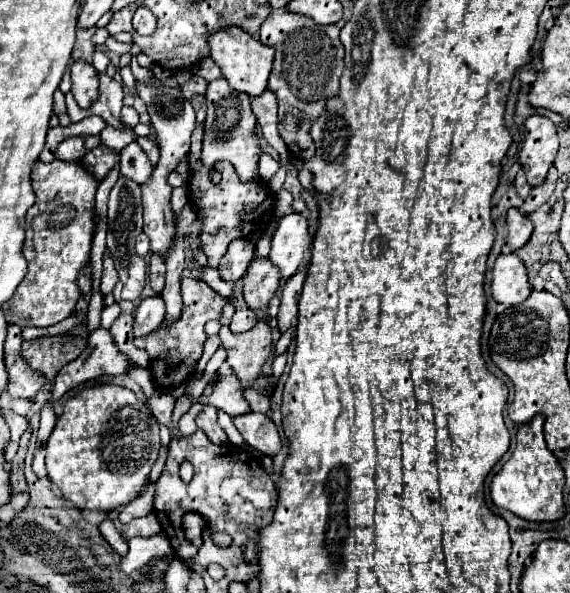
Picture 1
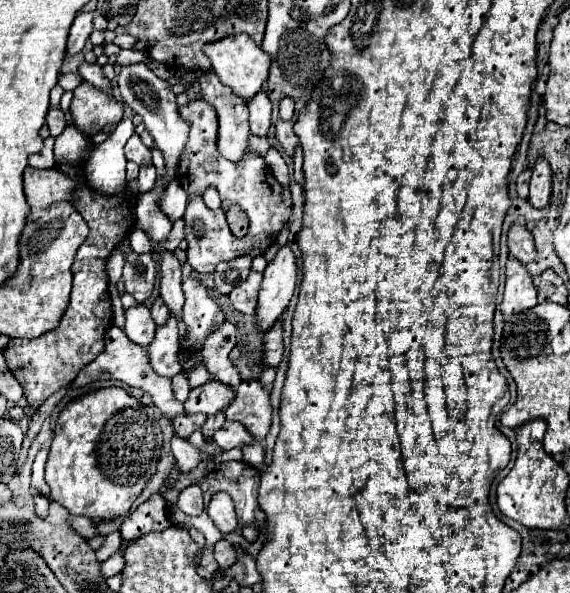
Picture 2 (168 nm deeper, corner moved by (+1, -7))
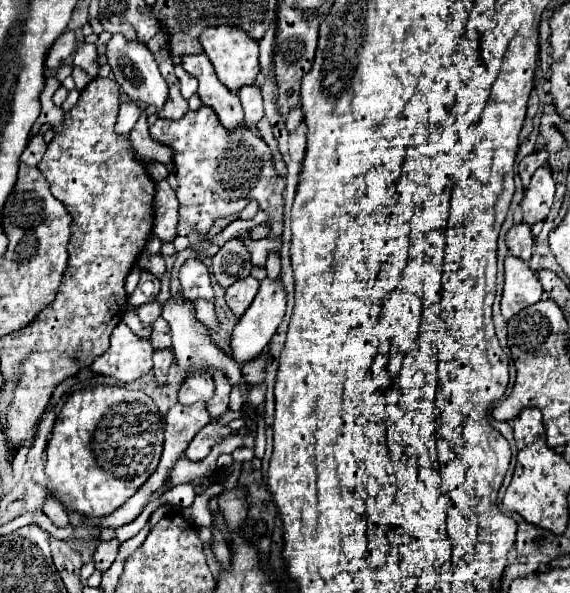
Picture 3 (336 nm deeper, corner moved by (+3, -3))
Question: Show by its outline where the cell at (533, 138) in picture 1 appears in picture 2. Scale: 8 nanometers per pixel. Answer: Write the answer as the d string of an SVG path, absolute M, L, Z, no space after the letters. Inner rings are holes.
M537 158L533 176L531 176L531 194L529 194L529 204L533 208L545 208L549 204L551 196L551 168L545 164L545 158Z

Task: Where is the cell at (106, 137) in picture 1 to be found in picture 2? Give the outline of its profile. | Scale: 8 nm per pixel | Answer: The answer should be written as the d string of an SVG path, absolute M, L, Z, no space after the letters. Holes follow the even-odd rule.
M133 134L131 138L129 138L129 142L125 144L125 156L127 156L127 160L137 160L137 164L139 166L151 166L153 164L153 160L151 160L151 148L147 148L143 142L141 142L141 138L139 138L139 134Z

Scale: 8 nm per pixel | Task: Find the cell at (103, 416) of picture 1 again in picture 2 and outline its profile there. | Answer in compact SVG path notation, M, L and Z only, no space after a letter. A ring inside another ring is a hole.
M119 386L99 388L75 398L61 410L57 426L53 430L53 444L45 466L45 480L51 488L53 500L63 504L73 516L87 516L91 520L113 520L129 512L135 498L155 474L161 446L163 432L155 406L141 404Z

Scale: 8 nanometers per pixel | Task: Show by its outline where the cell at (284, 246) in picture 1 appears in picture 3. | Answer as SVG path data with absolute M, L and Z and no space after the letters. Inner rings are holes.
M281 278L261 280L261 288L259 288L255 300L247 308L247 312L239 318L239 322L237 322L237 326L231 334L231 352L233 352L233 358L237 362L253 360L255 356L265 352L271 336L275 334L277 326L281 324L281 320L285 316L285 306L287 306L287 292L285 292L285 286L283 286Z

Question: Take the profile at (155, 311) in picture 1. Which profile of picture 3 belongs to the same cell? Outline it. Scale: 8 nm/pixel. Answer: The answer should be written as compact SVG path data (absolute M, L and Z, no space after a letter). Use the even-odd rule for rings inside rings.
M147 302L139 308L135 308L135 314L139 316L143 326L151 326L155 322L155 318L161 314L161 306L157 302Z

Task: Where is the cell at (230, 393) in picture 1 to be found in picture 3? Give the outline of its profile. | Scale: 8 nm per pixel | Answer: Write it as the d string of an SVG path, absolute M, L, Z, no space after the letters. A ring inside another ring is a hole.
M191 374L183 380L179 388L179 402L191 406L195 402L207 402L215 394L215 384L211 374Z

